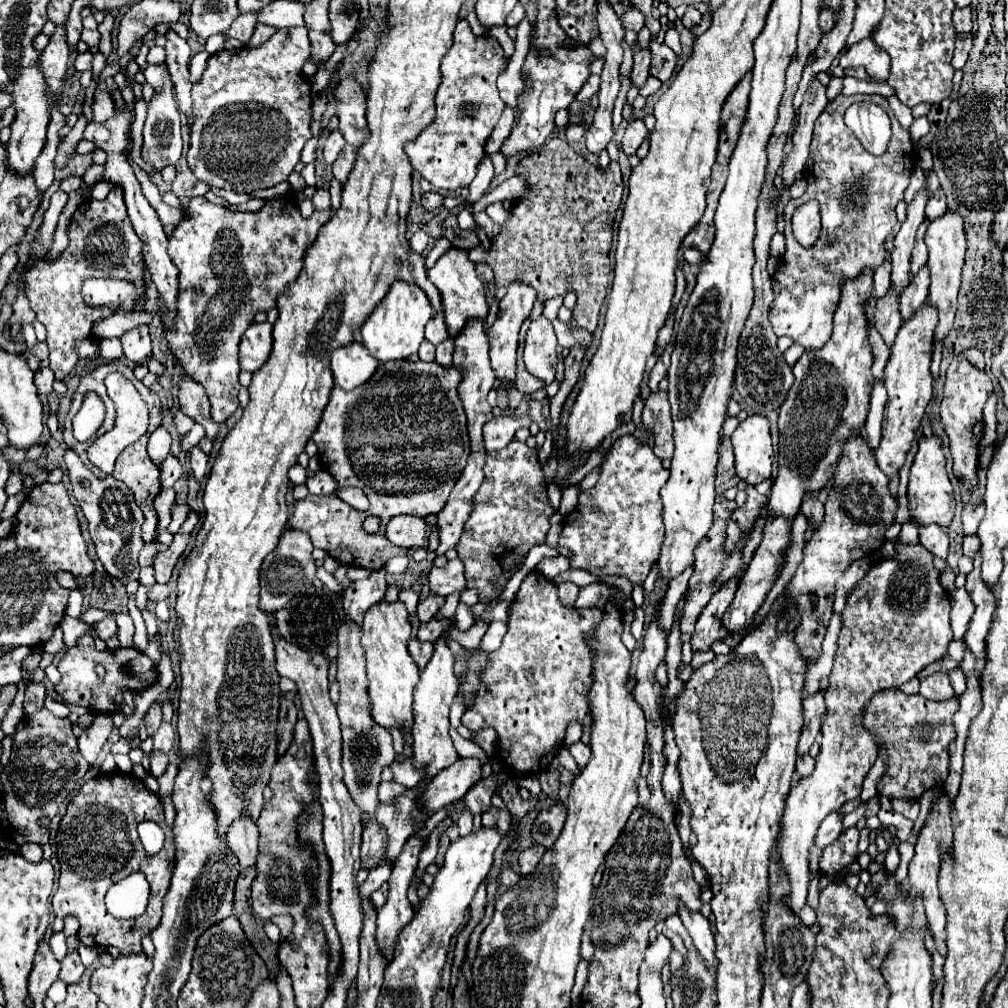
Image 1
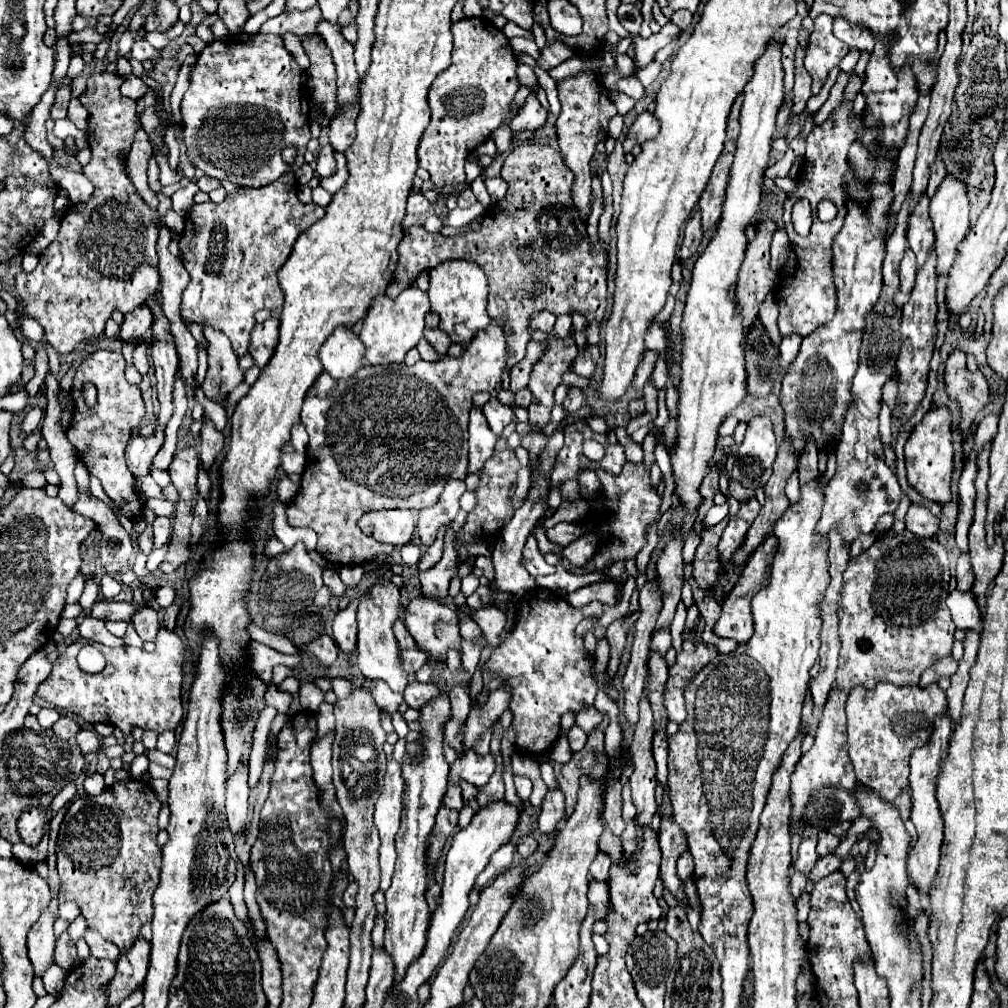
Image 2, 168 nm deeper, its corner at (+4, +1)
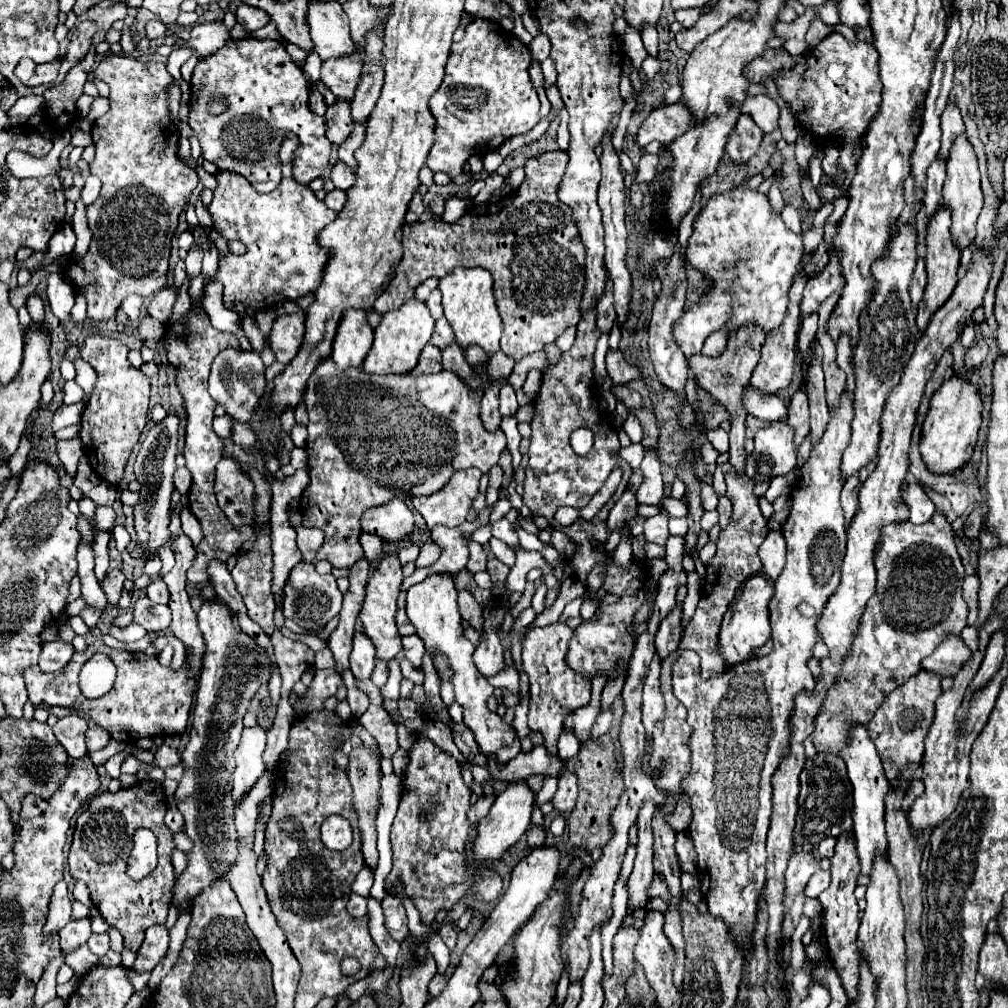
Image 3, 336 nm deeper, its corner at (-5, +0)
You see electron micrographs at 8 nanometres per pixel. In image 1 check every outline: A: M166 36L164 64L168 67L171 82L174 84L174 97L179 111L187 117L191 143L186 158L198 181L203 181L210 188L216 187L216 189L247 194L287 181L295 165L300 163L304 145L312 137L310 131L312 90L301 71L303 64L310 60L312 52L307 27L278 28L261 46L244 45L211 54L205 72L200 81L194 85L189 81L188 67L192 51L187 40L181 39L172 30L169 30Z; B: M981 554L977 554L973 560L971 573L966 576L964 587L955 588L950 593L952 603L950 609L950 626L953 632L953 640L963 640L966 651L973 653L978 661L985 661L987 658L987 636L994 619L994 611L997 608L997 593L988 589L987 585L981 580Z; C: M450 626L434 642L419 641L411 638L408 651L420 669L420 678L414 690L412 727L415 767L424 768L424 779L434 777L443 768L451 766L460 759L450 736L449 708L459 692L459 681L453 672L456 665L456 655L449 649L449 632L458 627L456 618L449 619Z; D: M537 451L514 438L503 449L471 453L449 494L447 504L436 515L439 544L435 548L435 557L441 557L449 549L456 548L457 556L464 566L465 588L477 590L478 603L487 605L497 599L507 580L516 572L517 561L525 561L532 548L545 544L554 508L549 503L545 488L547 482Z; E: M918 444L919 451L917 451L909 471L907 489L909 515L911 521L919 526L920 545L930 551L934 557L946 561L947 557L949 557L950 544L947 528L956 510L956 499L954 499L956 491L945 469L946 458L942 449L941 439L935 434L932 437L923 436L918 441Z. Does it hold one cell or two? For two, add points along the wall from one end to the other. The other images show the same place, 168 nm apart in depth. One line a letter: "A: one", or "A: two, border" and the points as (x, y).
A: two, border (193, 85), (190, 91), (191, 132)
B: two, border (964, 587), (973, 606), (973, 612), (962, 638)
C: two, border (434, 642), (433, 652), (420, 670)
D: two, border (486, 452), (482, 481), (472, 496), (471, 511), (464, 522), (456, 547)
E: two, border (919, 526), (921, 524), (933, 523), (946, 529)

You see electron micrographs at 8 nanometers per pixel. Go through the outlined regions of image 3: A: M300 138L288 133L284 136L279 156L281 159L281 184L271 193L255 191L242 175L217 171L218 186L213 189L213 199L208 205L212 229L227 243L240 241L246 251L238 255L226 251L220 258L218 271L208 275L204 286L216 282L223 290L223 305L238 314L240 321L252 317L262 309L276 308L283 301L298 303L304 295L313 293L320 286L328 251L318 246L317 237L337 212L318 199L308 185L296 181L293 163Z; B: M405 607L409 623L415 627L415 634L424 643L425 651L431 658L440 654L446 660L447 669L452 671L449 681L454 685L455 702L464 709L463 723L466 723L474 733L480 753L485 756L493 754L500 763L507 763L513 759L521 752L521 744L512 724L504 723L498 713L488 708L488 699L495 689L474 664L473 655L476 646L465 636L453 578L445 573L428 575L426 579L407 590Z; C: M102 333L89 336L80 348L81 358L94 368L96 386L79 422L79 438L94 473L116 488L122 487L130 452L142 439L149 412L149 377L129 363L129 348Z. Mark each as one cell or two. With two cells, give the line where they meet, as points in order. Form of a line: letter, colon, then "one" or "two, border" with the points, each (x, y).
A: one
B: one
C: one

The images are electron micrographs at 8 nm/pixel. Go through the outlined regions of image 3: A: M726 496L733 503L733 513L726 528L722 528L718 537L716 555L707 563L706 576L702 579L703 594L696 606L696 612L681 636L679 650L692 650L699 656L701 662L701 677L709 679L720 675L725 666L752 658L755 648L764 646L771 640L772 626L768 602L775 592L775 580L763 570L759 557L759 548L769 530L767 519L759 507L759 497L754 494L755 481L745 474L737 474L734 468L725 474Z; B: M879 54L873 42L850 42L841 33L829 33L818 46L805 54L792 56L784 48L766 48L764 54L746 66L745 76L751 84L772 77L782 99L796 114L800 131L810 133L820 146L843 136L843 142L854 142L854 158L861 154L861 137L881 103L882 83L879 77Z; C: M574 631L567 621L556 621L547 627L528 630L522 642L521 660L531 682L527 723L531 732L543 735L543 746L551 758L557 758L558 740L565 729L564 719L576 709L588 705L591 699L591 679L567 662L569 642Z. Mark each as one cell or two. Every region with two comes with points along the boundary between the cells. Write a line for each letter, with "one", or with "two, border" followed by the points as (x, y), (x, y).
A: two, border (762, 570), (752, 574), (737, 589), (722, 617), (718, 631), (718, 650), (725, 665)
B: one
C: one

